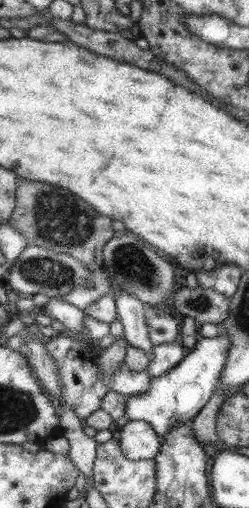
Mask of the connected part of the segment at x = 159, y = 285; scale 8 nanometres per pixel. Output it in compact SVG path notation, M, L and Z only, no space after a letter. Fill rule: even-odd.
M121 235L121 237L115 237L112 238L109 242L106 243L106 245L103 247L103 252L102 252L102 265L99 266L99 269L97 269L95 272L91 272L91 276L82 283L82 285L76 285L69 293L66 293L65 295L62 295L61 298L62 300L65 300L66 302L69 302L70 304L73 304L77 309L82 309L86 306L89 305L92 301L95 301L97 297L100 295L105 295L106 293L113 293L116 292L117 290L123 290L126 292L129 292L131 295L135 296L139 301L142 301L145 306L155 306L155 303L161 303L161 301L166 301L168 298L167 295L173 291L173 271L171 271L171 267L165 263L165 259L163 257L157 257L157 253L153 253L151 249L149 249L149 244L145 243L145 241L141 241L137 235Z

